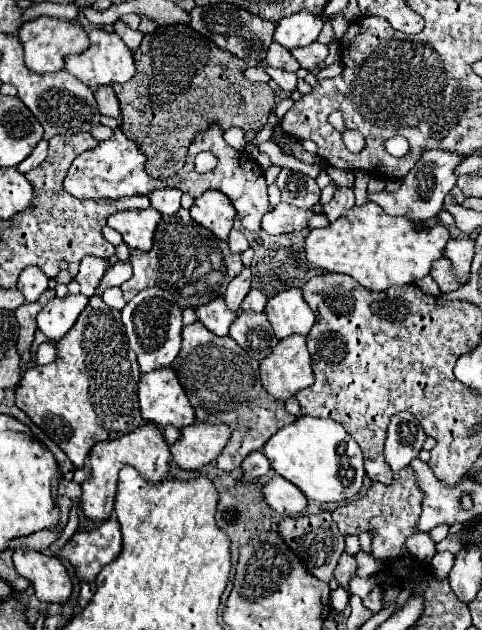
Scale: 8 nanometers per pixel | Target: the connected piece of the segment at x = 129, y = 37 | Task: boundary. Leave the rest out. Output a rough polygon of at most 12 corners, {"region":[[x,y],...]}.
{"region":[[115,22],[115,32],[135,52],[143,34],[129,30],[123,22]]}

